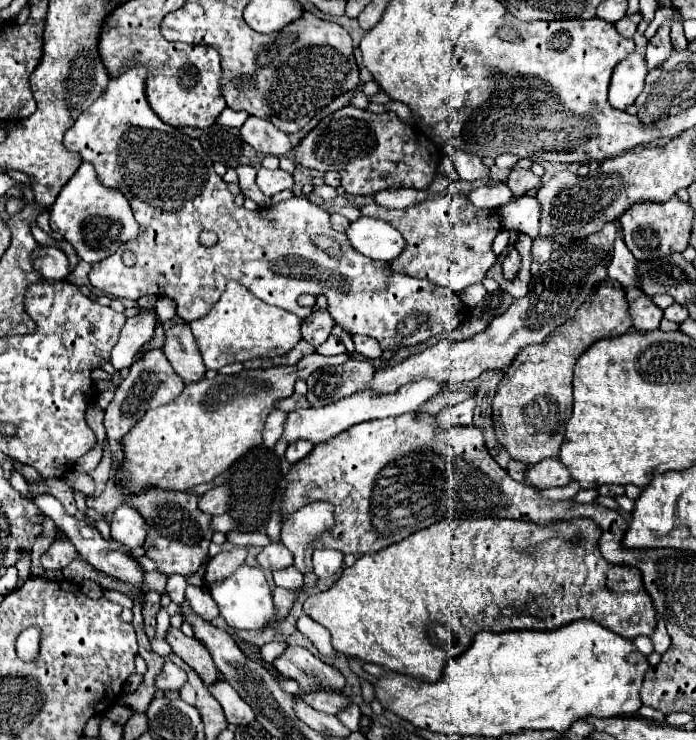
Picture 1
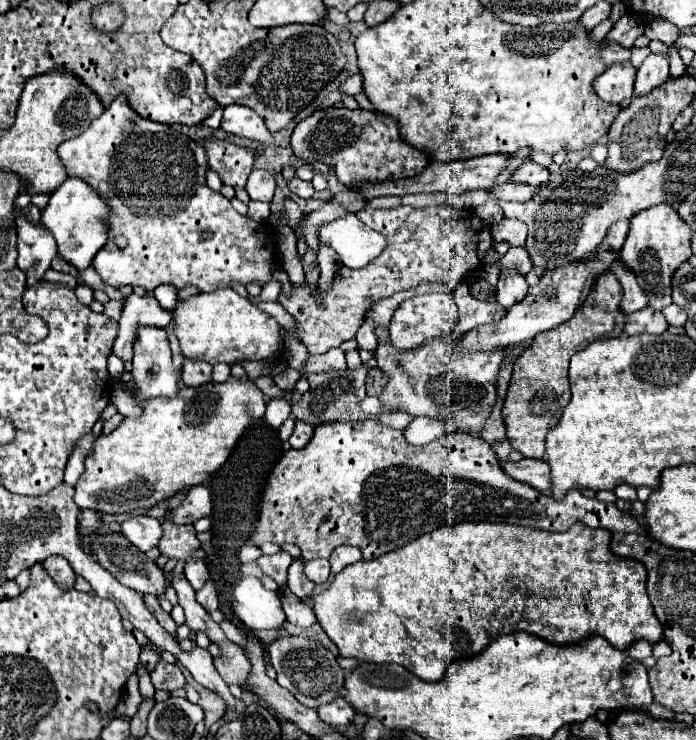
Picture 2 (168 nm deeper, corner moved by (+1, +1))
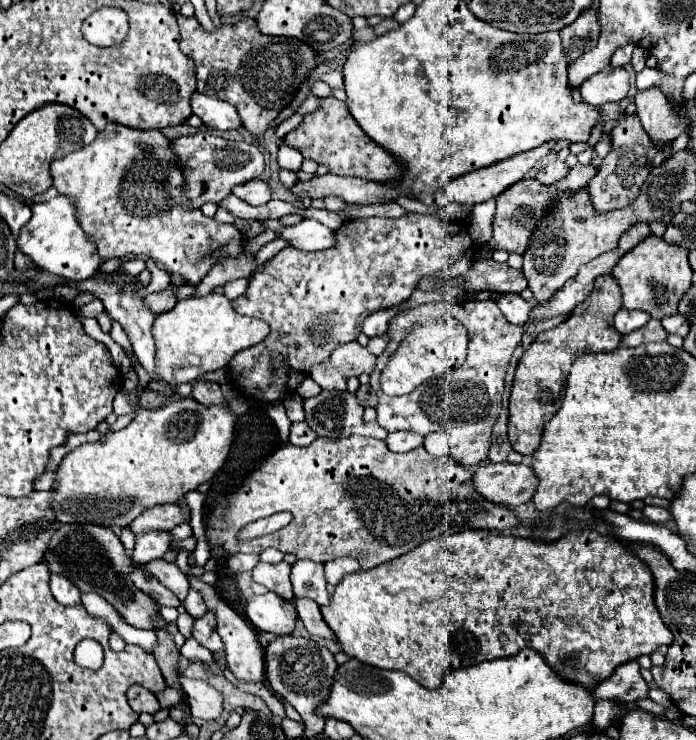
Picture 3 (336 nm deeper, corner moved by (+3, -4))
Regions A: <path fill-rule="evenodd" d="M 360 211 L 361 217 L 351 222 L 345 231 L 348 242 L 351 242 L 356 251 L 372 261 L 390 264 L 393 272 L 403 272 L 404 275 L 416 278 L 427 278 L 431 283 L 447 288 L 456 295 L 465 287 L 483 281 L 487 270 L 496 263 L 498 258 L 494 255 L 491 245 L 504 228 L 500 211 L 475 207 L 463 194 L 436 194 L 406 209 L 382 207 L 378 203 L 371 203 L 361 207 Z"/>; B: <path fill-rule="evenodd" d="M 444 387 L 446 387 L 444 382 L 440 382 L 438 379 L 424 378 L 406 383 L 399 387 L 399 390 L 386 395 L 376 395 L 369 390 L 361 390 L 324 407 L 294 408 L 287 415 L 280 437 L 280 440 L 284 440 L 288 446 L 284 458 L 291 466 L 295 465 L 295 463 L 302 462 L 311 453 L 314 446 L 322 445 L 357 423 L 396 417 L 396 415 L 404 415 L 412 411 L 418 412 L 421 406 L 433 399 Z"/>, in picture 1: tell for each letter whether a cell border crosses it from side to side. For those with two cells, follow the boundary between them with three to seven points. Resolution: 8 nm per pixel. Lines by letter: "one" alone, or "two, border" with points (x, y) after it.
A: two, border (361, 214), (380, 218), (388, 222), (403, 237), (405, 246), (402, 252), (389, 263)
B: two, border (314, 445), (309, 441), (300, 439), (288, 446)

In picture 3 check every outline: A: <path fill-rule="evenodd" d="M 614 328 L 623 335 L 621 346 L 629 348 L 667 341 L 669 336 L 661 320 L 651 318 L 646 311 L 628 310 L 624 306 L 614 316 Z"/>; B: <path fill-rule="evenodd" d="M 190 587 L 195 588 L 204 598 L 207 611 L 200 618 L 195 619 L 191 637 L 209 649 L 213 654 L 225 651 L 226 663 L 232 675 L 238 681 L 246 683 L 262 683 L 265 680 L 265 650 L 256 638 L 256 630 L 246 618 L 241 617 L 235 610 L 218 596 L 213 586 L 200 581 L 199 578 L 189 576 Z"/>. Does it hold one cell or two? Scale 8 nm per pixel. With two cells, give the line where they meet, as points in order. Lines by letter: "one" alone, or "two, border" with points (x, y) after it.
A: two, border (650, 317), (641, 326), (636, 327), (623, 336)
B: two, border (207, 610), (211, 610), (215, 615), (215, 628), (221, 638), (223, 648)

